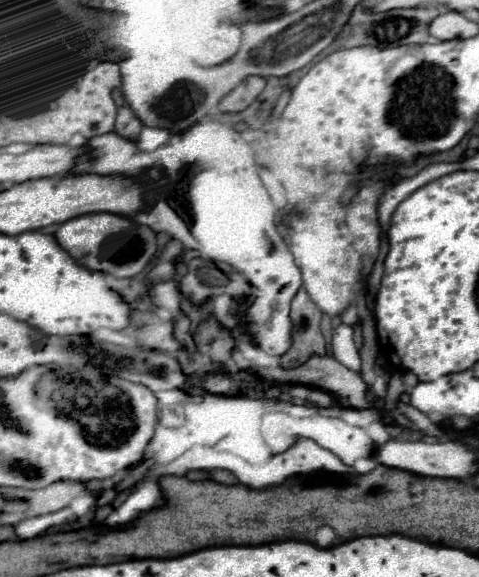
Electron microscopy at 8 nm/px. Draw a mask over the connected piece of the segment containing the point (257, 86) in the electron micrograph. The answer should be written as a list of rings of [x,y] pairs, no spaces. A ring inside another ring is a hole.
[[[249,76],[237,88],[233,88],[219,104],[221,112],[241,112],[245,110],[265,88],[263,76]]]

